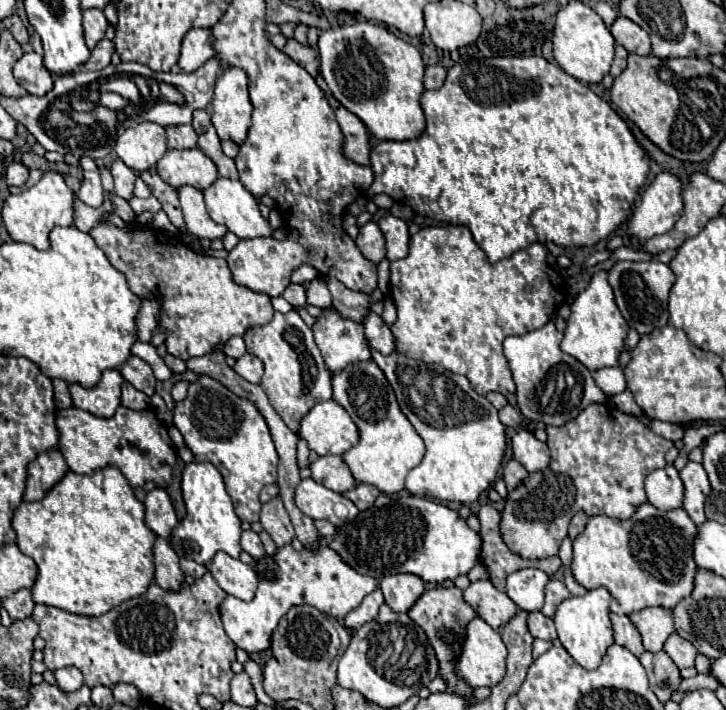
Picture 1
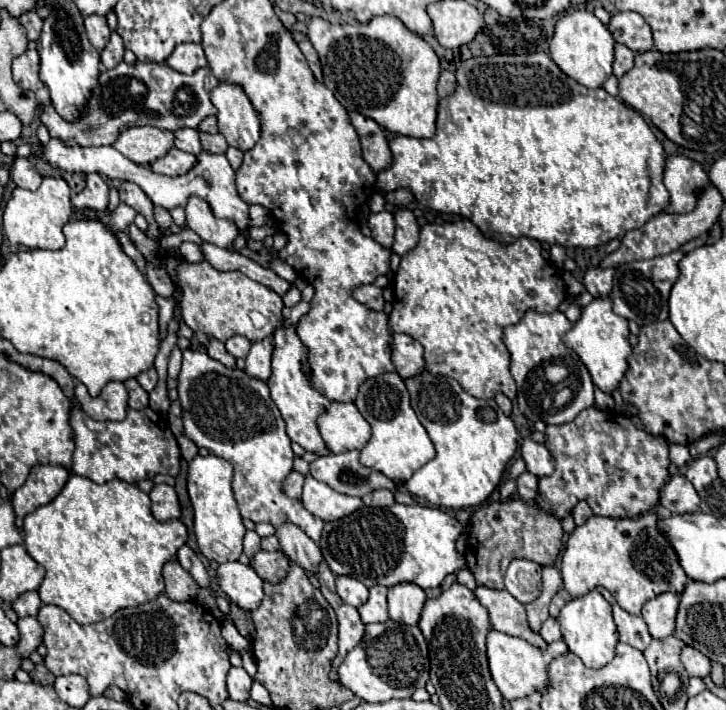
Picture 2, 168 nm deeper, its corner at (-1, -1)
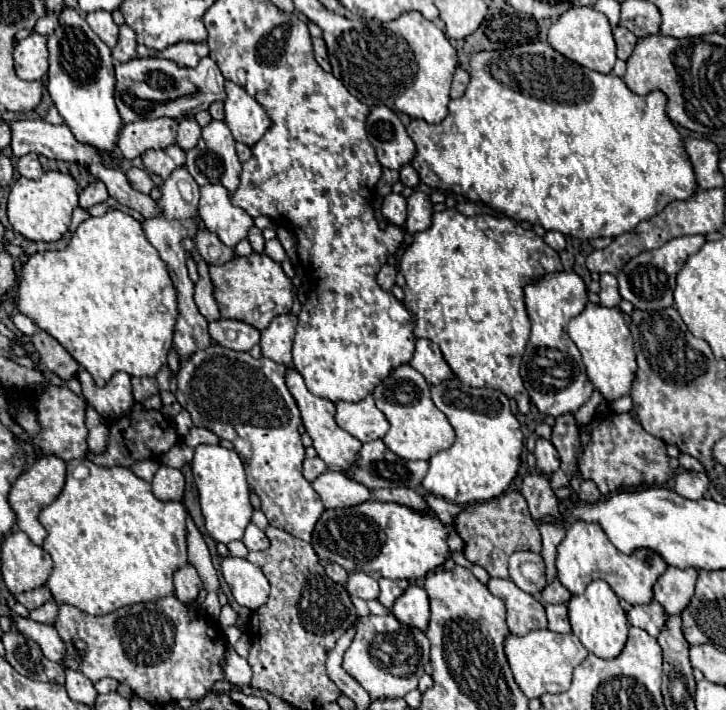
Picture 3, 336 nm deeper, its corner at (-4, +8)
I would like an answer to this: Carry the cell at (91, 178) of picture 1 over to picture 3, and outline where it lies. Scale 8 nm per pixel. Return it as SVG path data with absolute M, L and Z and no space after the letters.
M91 182L81 194L79 194L79 206L81 208L91 208L95 204L101 204L109 198L105 184L103 182Z

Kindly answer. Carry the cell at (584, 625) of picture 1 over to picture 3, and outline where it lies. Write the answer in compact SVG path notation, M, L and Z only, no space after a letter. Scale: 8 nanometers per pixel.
M593 580L583 594L573 596L569 600L567 608L569 608L569 620L571 620L573 634L581 640L581 644L591 654L605 658L605 660L617 658L621 654L627 642L627 630L629 630L627 614L619 606L617 594L611 590L611 586L605 580Z

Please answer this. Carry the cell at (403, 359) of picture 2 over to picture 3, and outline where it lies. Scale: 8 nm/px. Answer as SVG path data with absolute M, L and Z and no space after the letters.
M423 338L417 340L415 356L413 356L413 360L409 364L417 372L421 372L429 384L443 382L445 378L455 378L453 370L449 370L449 364L445 362L439 346L429 342L429 340L423 340Z

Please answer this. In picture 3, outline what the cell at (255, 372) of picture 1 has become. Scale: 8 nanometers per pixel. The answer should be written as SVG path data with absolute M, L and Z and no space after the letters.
M287 312L277 318L261 332L261 350L263 356L279 362L279 364L291 364L291 344L295 336L295 324L297 316Z

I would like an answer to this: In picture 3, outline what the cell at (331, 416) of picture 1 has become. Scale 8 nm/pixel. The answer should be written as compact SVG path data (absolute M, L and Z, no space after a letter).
M369 394L361 402L337 402L337 424L361 442L383 438L389 430L389 422L381 410L377 410L373 396Z

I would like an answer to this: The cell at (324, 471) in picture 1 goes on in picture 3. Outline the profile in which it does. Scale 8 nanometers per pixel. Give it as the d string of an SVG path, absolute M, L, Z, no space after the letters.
M373 440L363 444L359 452L359 464L353 468L351 476L367 488L393 488L409 486L417 490L427 474L429 464L425 460L405 460L393 454L383 440Z

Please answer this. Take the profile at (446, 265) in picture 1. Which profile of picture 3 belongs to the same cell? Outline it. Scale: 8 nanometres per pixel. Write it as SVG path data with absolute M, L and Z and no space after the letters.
M447 208L433 214L431 228L415 234L413 244L401 258L399 270L407 280L403 304L417 316L415 336L435 342L455 376L465 382L465 386L501 390L507 398L517 400L521 414L529 414L529 392L525 390L519 374L531 328L525 312L523 286L535 276L563 270L559 254L549 248L541 236L537 236L533 230L525 230L511 218L501 220L491 214L463 216L455 208Z

